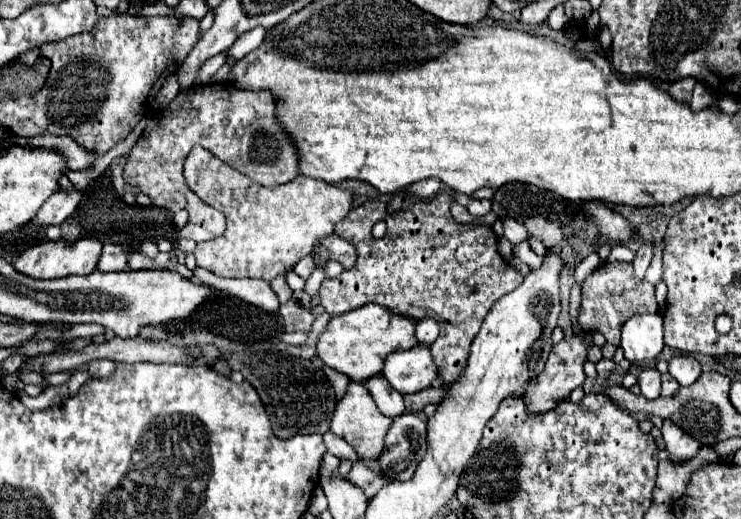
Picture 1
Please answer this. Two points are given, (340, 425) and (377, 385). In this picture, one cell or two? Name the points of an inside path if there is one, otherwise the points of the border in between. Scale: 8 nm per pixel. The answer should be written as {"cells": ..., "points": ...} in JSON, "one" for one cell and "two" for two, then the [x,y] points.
{"cells":"two","points":[[364,385],[370,392],[378,409],[384,415],[392,418]]}

